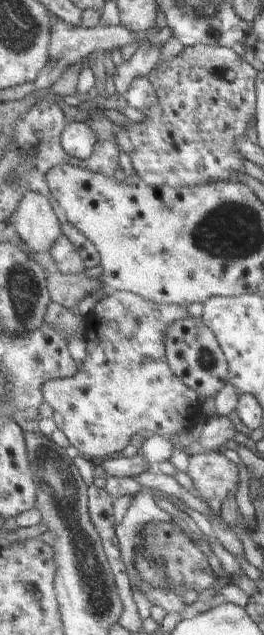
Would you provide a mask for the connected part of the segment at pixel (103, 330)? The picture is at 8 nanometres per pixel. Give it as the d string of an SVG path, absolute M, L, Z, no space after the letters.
M117 291L113 295L107 295L103 297L93 311L86 316L87 331L87 357L85 357L85 363L83 367L80 367L80 372L76 376L69 377L66 379L59 380L49 380L47 384L44 385L45 401L52 408L54 415L53 419L56 427L64 433L69 441L69 444L75 447L81 456L86 459L90 459L93 462L103 461L105 459L117 457L121 455L121 451L131 443L131 440L135 435L142 435L144 438L150 438L154 435L161 435L165 439L178 439L181 440L186 435L191 434L191 431L195 427L201 426L199 421L203 419L206 414L204 411L204 403L201 402L199 393L194 389L191 389L186 383L183 383L179 377L173 373L171 365L169 365L169 359L167 354L167 347L165 347L165 337L167 337L167 329L171 323L175 323L175 320L182 317L183 319L193 318L193 315L187 311L187 306L179 305L167 305L160 304L154 301L149 301L141 295L127 291Z

